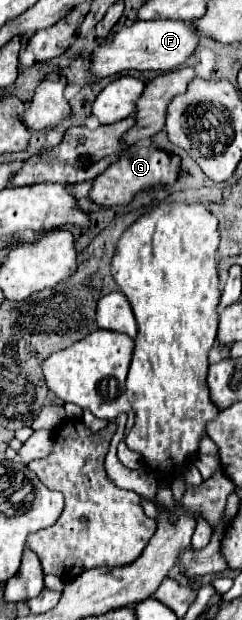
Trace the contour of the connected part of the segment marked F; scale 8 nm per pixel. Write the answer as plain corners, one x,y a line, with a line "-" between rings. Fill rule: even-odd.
135,21
131,27
121,27
113,37
105,39
91,53
89,73
93,83
111,77
121,71
173,71
185,63
185,59
197,49
201,35
189,21

